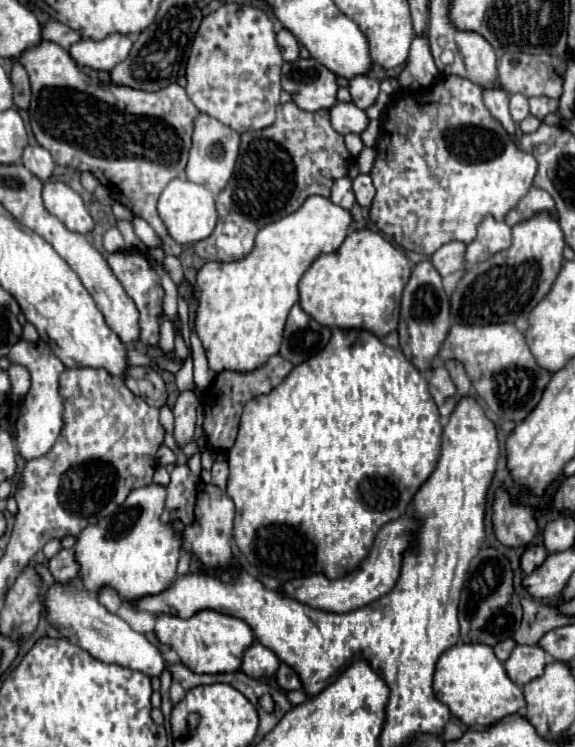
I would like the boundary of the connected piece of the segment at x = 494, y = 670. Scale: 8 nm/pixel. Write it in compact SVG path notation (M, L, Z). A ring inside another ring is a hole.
M457 643L439 657L435 665L433 691L435 697L451 709L451 715L461 719L467 727L493 725L525 707L521 689L507 677L503 663L495 657L493 649L479 643Z

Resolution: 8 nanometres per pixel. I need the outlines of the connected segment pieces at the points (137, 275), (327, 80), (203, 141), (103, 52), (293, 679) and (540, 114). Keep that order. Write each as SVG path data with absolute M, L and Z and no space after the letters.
M117 251L117 253L111 253L109 255L109 265L115 273L115 277L121 281L123 289L127 291L127 295L135 301L139 313L141 313L141 319L139 319L139 325L141 325L141 341L143 345L157 345L159 343L159 315L163 311L163 287L161 287L161 281L159 281L159 275L155 273L153 265L149 263L147 257L143 255L137 255L137 253L127 253L127 251Z
M315 59L283 63L281 85L303 111L329 109L337 101L335 73Z
M199 113L193 121L193 137L191 137L191 151L189 151L189 163L185 167L185 175L193 183L201 183L207 189L211 189L213 195L219 195L221 189L230 181L233 175L233 167L239 155L239 143L241 137L231 127L223 125L221 121Z
M113 33L113 35L107 35L101 41L83 39L83 41L75 43L69 49L69 53L79 65L109 71L119 61L123 61L127 57L127 53L131 51L131 45L133 43L131 43L131 39L127 35Z
M281 663L279 665L279 669L277 669L277 683L279 683L279 687L281 689L285 689L285 691L291 691L291 689L301 689L301 681L299 681L299 677L297 677L297 673L289 667L289 665L285 665L285 663Z
M531 97L529 99L529 107L531 107L531 115L537 117L539 121L543 121L545 115L557 113L559 101L557 99L547 99L547 97Z

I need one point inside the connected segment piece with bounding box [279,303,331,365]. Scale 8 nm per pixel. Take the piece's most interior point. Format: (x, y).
(304, 337)

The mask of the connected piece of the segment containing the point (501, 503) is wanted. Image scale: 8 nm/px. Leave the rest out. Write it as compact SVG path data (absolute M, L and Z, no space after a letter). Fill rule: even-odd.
M497 491L493 503L495 537L507 547L525 547L537 533L533 507L515 505L505 491Z

